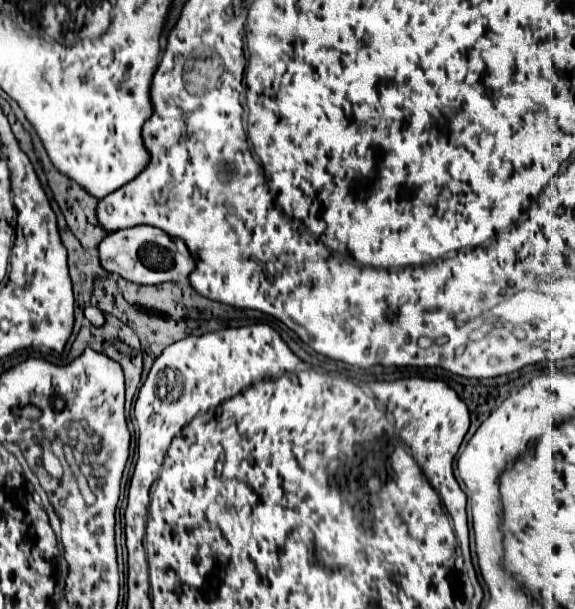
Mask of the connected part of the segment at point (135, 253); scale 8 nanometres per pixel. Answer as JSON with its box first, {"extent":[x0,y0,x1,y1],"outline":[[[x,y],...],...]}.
{"extent":[98,226,196,284],"outline":[[[134,226],[134,228],[110,232],[102,240],[98,254],[100,254],[102,266],[110,274],[118,274],[136,284],[186,282],[196,264],[190,250],[184,246],[184,240],[172,238],[160,228],[152,228],[152,226]]]}

